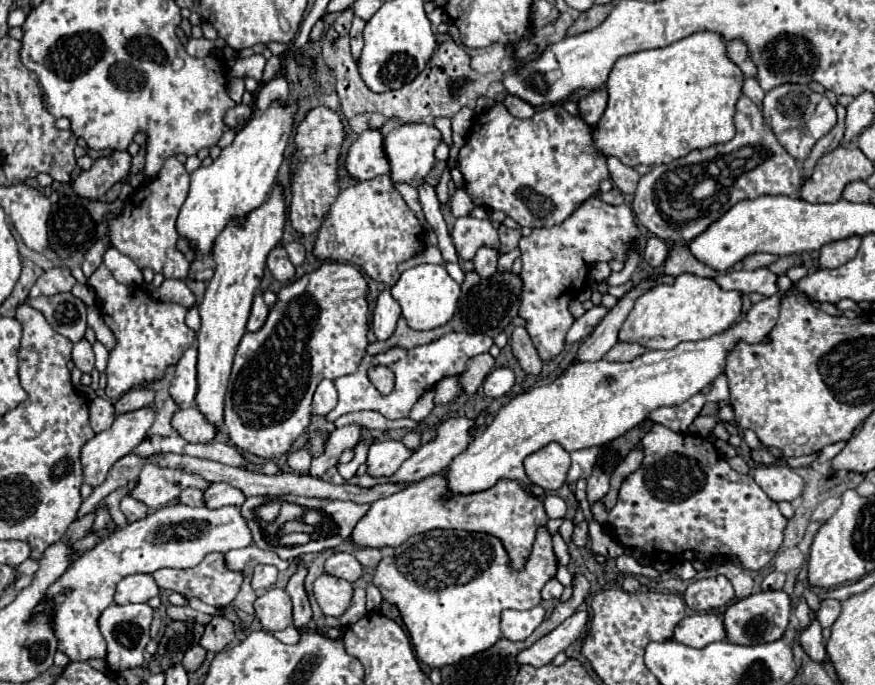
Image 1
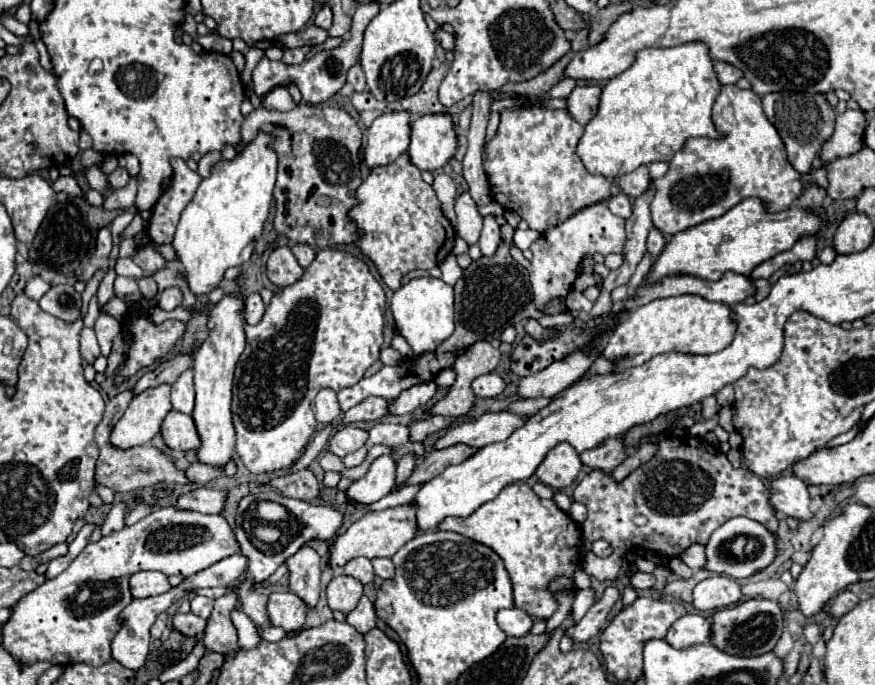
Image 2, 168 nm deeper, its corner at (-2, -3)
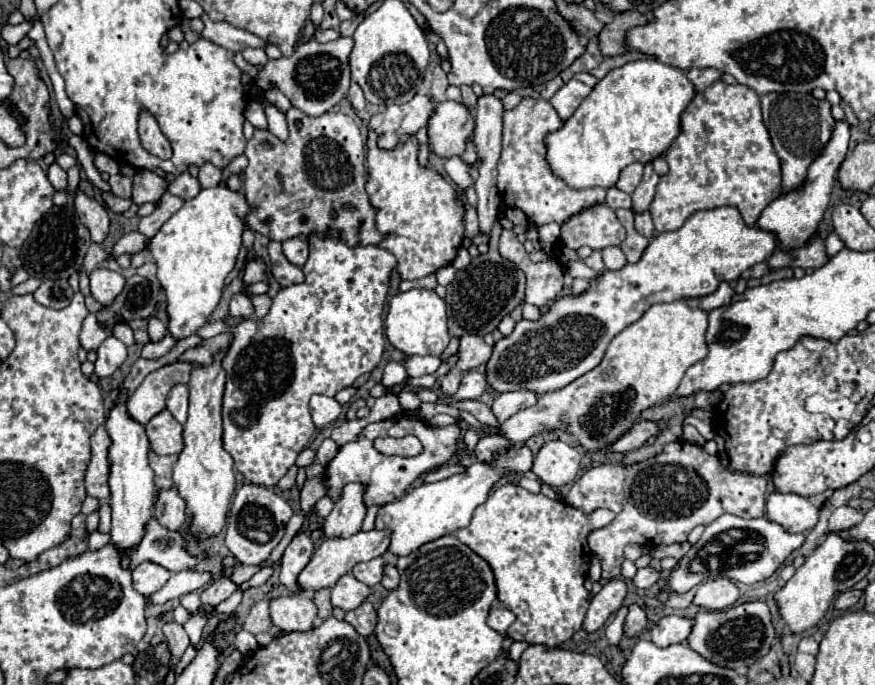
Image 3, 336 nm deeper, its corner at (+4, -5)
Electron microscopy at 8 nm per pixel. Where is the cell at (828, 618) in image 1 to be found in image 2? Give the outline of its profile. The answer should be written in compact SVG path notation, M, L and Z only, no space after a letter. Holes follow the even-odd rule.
M843 590L843 592L839 592L839 596L833 600L831 614L833 614L835 618L841 618L841 616L847 614L853 606L857 606L857 602L859 602L859 596L857 596L857 594L853 594L853 592L849 592L849 590Z

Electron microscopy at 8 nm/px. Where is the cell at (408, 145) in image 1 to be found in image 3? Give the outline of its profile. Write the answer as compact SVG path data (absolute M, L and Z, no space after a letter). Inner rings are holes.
M457 102L435 104L427 122L429 150L441 158L459 156L465 150L469 136L473 134L475 120L471 112Z

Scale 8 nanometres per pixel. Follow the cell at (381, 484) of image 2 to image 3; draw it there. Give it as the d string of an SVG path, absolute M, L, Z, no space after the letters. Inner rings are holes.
M351 482L341 490L341 498L335 502L331 514L325 518L325 536L351 536L361 530L367 506L363 494L367 484Z

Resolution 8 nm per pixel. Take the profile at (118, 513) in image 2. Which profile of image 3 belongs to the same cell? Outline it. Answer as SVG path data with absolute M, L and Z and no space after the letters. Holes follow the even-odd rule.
M95 530L95 532L91 532L89 538L87 538L87 546L89 546L89 550L99 550L99 548L103 548L109 540L111 540L111 534Z

